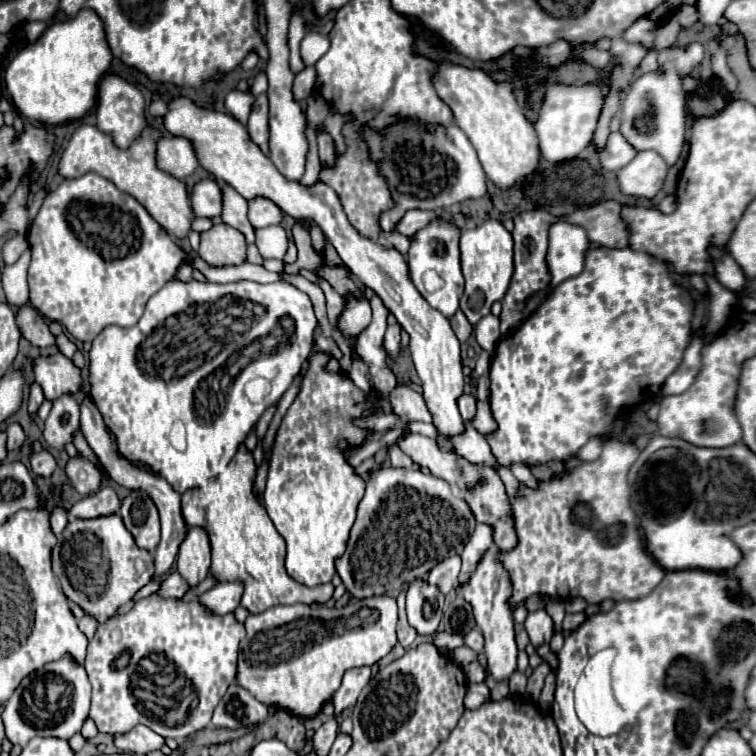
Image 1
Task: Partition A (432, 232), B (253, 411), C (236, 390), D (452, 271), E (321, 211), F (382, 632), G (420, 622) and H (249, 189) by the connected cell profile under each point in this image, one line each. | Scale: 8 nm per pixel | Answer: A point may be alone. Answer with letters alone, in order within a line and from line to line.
A D
B C
E H
F
G

